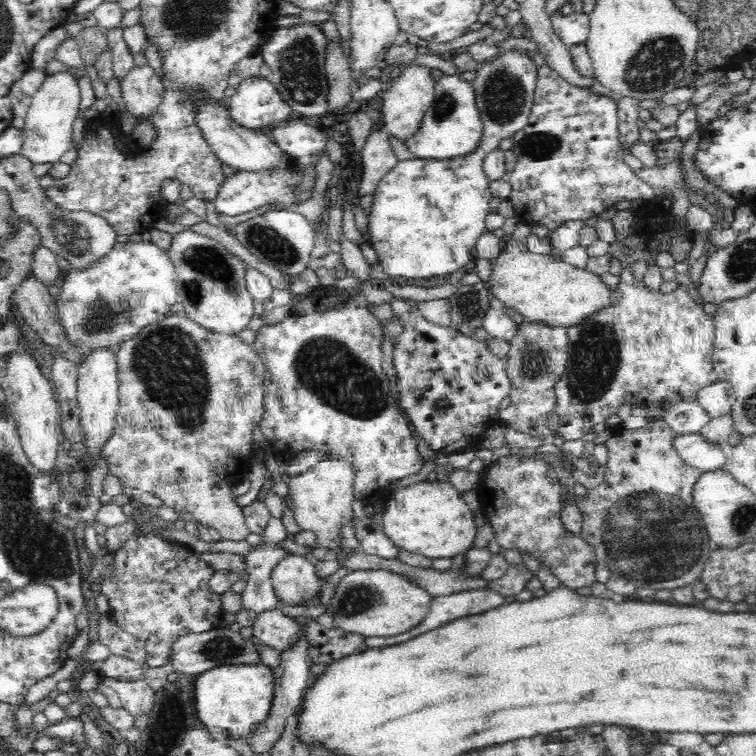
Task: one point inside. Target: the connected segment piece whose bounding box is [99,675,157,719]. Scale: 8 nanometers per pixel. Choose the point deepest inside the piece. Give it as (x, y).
(137, 697)

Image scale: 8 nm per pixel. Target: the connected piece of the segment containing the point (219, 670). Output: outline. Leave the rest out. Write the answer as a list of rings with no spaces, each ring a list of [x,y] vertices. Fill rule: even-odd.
[[[266,665],[217,666],[203,672],[196,679],[196,708],[198,718],[206,728],[220,728],[228,739],[247,744],[258,736],[264,721],[270,716],[274,700],[275,676]]]

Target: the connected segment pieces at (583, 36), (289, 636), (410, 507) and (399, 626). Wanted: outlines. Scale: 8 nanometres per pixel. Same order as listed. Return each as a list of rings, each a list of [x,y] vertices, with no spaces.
[[[573,12],[569,16],[563,16],[558,13],[552,18],[551,25],[559,40],[569,50],[588,39],[589,19],[584,13],[577,14]]]
[[[280,607],[258,613],[253,624],[253,636],[266,647],[282,650],[296,638],[298,621],[280,611]]]
[[[418,482],[396,491],[387,501],[381,518],[379,521],[383,526],[383,532],[400,550],[419,554],[432,560],[434,558],[452,559],[457,554],[466,553],[473,546],[472,542],[477,532],[473,512],[461,498],[461,493],[453,486],[446,484]]]
[[[389,570],[348,571],[345,576],[338,578],[331,592],[329,614],[334,619],[334,629],[362,638],[390,638],[416,628],[428,614],[433,600],[428,592]]]

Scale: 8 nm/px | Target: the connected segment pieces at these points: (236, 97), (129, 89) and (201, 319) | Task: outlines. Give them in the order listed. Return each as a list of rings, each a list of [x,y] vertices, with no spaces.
[[[268,78],[245,80],[228,98],[228,117],[244,129],[266,132],[286,125],[294,111]]]
[[[147,63],[132,66],[119,79],[124,104],[130,115],[138,119],[150,115],[160,105],[160,77]]]
[[[190,229],[173,234],[170,259],[175,266],[177,302],[182,302],[184,316],[218,335],[238,337],[248,328],[255,313],[245,279],[246,263],[214,238]]]

